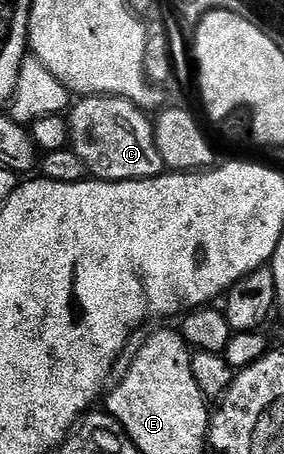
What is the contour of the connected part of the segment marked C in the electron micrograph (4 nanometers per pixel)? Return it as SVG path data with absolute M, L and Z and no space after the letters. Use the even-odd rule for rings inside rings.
M89 96L78 101L80 104L70 109L69 112L69 147L71 151L77 154L77 158L81 158L81 162L85 162L88 173L96 180L152 180L155 176L164 175L163 159L157 150L157 142L155 141L155 130L152 121L147 121L148 113L135 105L132 100L122 100L119 96Z

